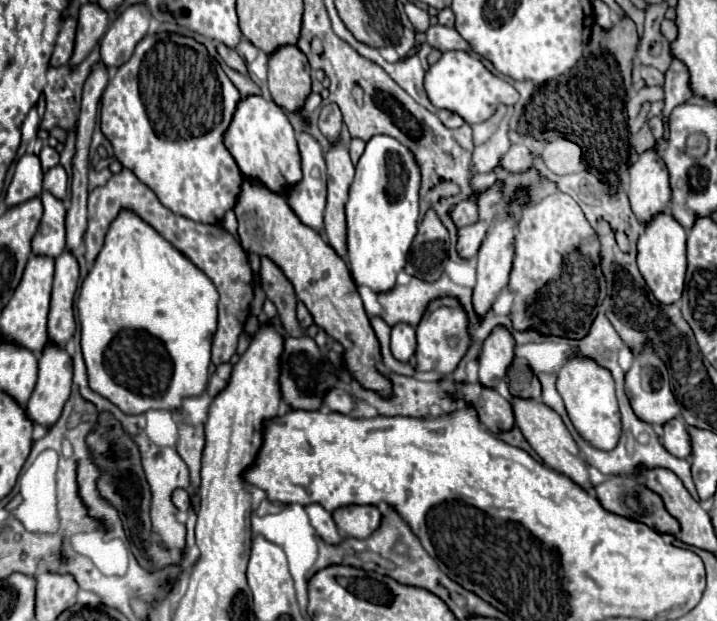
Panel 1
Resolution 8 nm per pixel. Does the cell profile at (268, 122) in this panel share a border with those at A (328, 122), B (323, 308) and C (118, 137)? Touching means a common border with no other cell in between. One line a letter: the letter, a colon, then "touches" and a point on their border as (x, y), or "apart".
A: apart
B: touches (264, 186)
C: touches (226, 146)

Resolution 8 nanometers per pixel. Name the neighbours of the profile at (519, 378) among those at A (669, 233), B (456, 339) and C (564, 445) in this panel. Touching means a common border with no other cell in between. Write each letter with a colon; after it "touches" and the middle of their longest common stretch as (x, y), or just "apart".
A: apart
B: apart
C: touches (527, 398)

